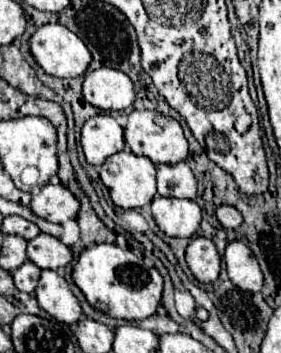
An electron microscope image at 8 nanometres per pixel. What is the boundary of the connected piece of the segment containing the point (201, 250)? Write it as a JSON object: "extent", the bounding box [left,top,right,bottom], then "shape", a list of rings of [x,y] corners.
{"extent":[185,238,221,284],"shape":[[[191,238],[185,252],[185,260],[199,282],[207,284],[219,278],[221,258],[217,254],[215,244],[209,238]]]}

